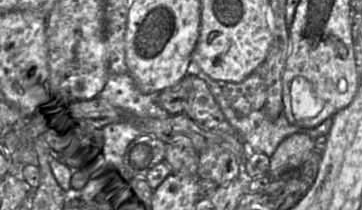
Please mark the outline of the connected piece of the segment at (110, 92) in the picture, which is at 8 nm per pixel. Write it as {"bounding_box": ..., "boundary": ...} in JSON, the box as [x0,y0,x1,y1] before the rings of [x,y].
{"bounding_box":[99,73,170,119],"boundary":[[[129,73],[109,74],[99,95],[138,119],[167,118],[170,114],[157,103],[158,93],[142,93]]]}

